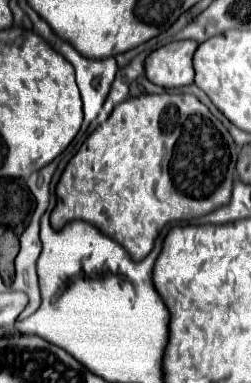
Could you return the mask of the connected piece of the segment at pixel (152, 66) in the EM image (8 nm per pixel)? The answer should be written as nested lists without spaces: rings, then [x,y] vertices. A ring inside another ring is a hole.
[[[172,41],[146,59],[146,75],[152,83],[162,87],[184,87],[194,83],[192,57],[198,49],[198,41]]]

